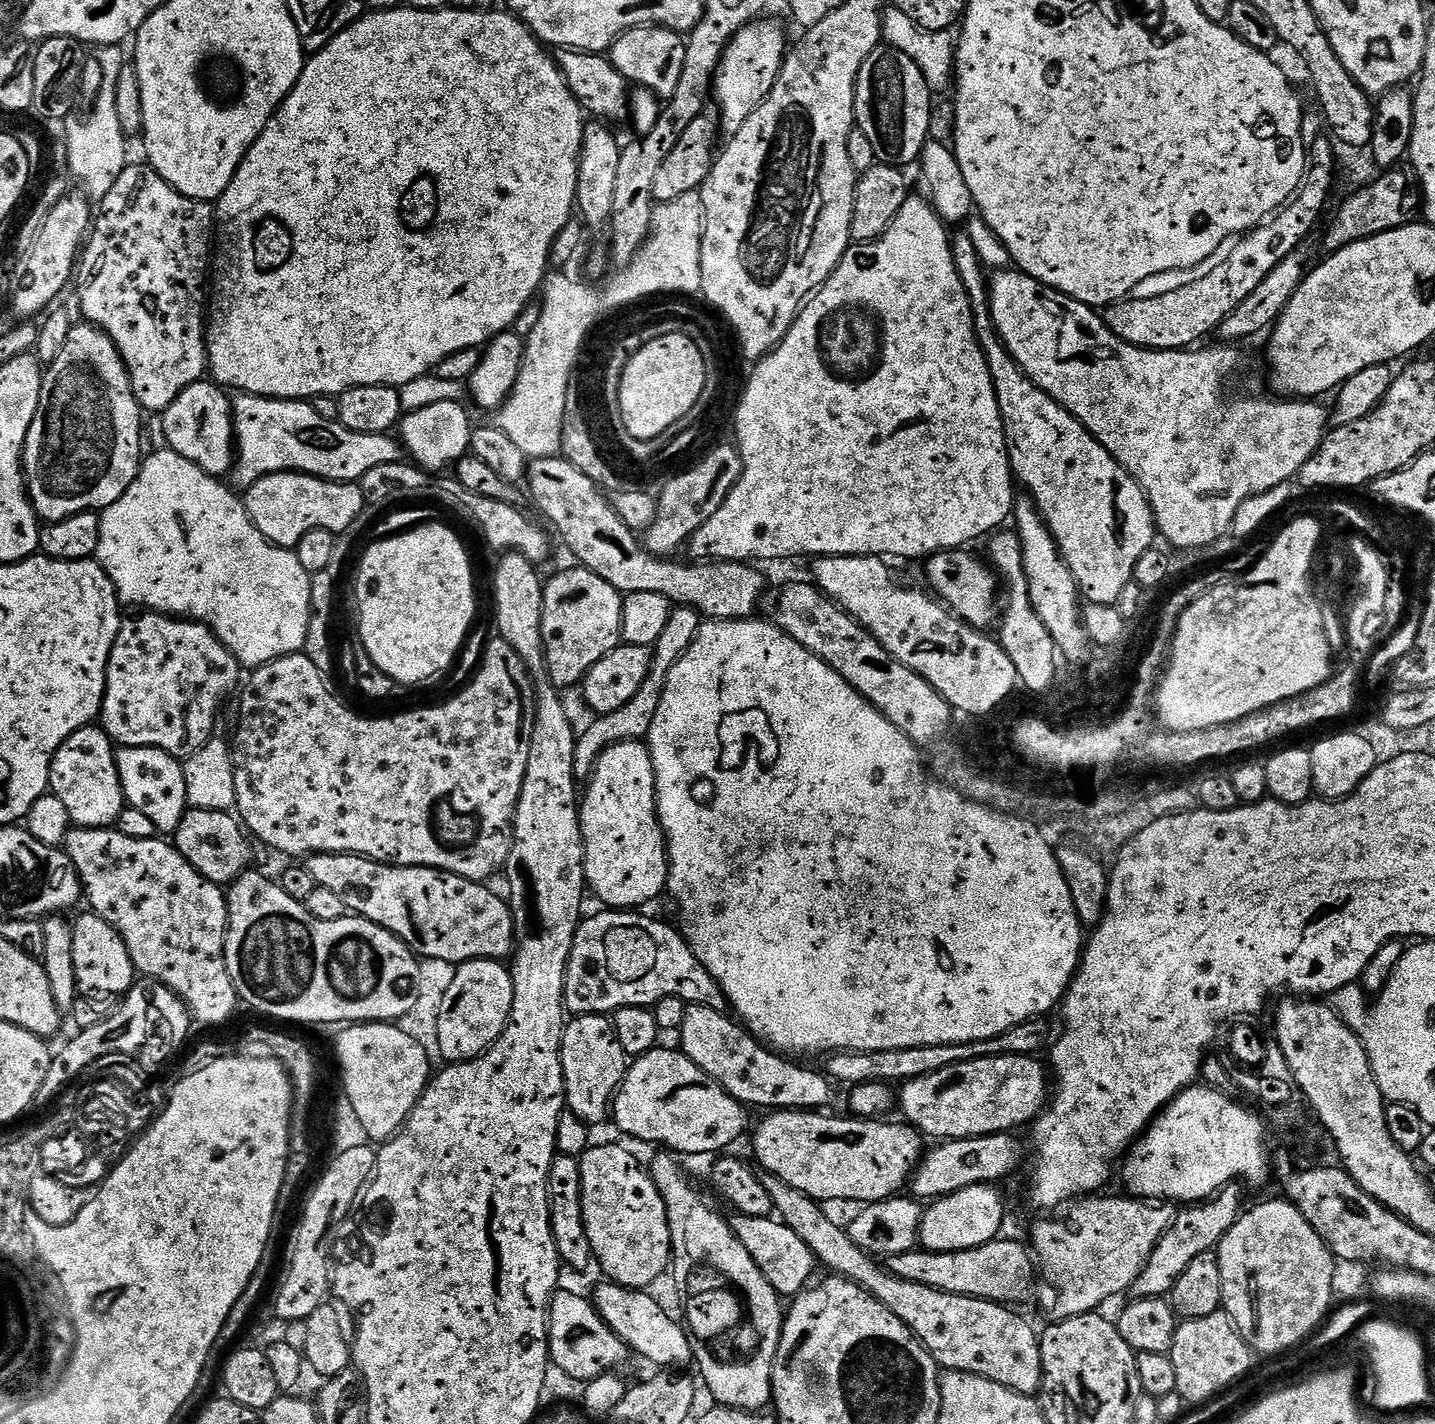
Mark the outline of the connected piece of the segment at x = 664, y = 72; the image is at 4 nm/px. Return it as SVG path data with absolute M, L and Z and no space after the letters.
M645 26L631 28L619 36L611 46L610 59L629 85L652 91L661 101L667 102L682 79L686 52L686 40L681 33L663 26Z

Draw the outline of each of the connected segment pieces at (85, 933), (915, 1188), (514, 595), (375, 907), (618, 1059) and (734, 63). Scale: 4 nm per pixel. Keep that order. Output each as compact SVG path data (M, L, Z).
M91 910L85 913L85 916L78 917L72 924L77 993L93 1002L101 1002L100 1000L106 999L107 996L123 997L138 980L130 950L126 950L126 942L122 942L118 930L114 930L110 922L106 922Z
M1000 1132L996 1136L975 1136L969 1140L949 1140L937 1143L936 1149L929 1151L920 1161L911 1181L910 1192L913 1197L924 1202L939 1200L952 1192L975 1184L995 1185L996 1180L1004 1180L1020 1164L1024 1152L1015 1135Z
M509 551L499 558L496 577L492 580L492 592L496 595L496 628L499 639L505 640L524 659L529 673L539 678L545 675L544 643L542 642L542 606L544 584L536 573L537 565L517 552Z
M324 852L321 856L307 857L306 867L310 874L314 874L316 885L338 894L338 898L346 902L349 913L382 926L403 940L417 957L429 956L432 960L459 966L467 960L504 962L513 955L514 929L509 901L503 895L500 897L498 893L491 892L487 883L467 880L453 872L439 872L437 868L402 868L368 860L365 856L346 856L343 852Z
M607 1015L578 1016L567 1021L560 1047L560 1061L564 1075L564 1098L567 1111L582 1122L596 1126L610 1116L612 1101L624 1082L630 1058L618 1042L611 1019Z
M764 19L753 20L732 37L714 75L718 124L723 135L725 132L725 137L728 138L738 134L738 130L746 126L746 118L750 118L750 114L754 114L754 110L762 106L784 65L790 40L784 37L783 30L774 21Z

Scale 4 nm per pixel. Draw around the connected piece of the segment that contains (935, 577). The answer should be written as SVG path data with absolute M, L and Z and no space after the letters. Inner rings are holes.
M941 550L927 557L927 587L965 624L977 630L988 630L998 620L998 577L983 559L980 561L974 553L968 551L972 550Z

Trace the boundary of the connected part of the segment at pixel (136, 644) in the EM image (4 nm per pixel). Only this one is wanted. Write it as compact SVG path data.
M147 610L132 615L136 616L130 617L129 620L127 617L121 623L114 646L110 650L108 669L106 670L106 690L104 691L104 701L100 707L100 715L98 717L99 727L104 729L104 733L111 738L113 745L116 746L126 748L157 748L163 752L169 752L171 756L177 758L193 756L203 744L207 744L209 740L213 739L214 732L212 732L212 727L216 724L216 715L219 714L220 707L224 704L224 699L232 691L234 691L233 693L237 691L238 685L241 683L240 672L242 673L242 666L236 661L234 654L230 654L230 650L226 645L205 624L200 624L197 620L163 616L160 612L150 612Z

